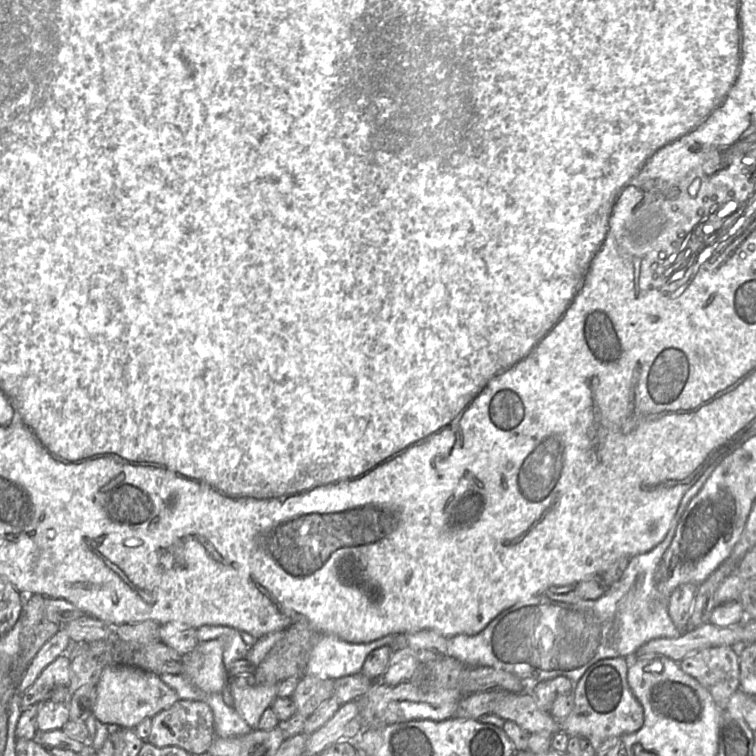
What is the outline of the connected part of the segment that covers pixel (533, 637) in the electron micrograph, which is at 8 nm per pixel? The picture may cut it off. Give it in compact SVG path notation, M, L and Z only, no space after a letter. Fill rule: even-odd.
M709 465L684 494L665 538L650 551L630 557L622 576L605 595L576 603L555 602L543 595L521 600L497 615L478 634L447 637L448 656L468 667L492 667L512 673L526 682L527 687L558 676L566 676L576 684L597 661L632 658L637 649L650 640L679 637L683 631L671 620L668 604L657 599L654 573L675 535L679 519L715 466Z

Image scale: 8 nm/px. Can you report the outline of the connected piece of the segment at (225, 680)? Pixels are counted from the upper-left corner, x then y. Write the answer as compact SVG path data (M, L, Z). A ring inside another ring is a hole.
M218 640L200 641L195 648L182 656L183 672L193 685L207 693L221 693L229 684L229 675L223 662L223 648Z

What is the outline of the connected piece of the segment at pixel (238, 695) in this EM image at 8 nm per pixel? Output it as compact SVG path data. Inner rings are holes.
M231 684L233 708L252 729L258 729L263 712L277 697L278 684L238 687Z

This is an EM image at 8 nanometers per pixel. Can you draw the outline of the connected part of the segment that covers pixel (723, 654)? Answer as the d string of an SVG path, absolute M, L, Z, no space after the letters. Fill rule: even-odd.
M704 648L689 653L678 664L683 672L708 690L721 710L739 689L738 648Z

